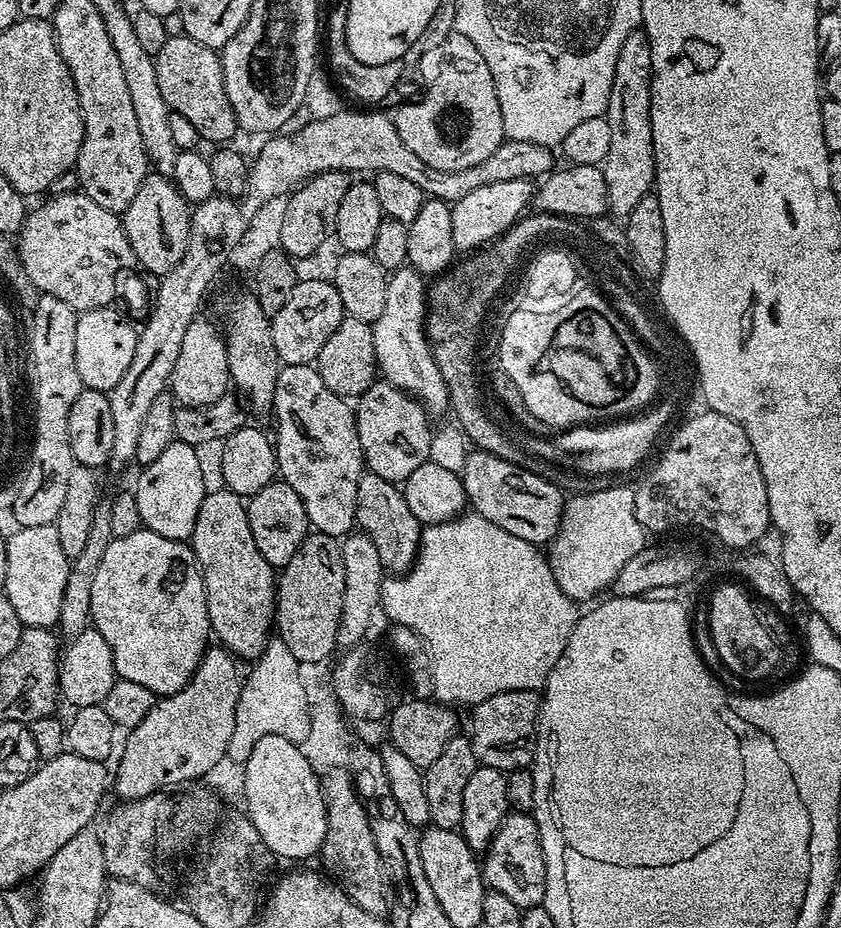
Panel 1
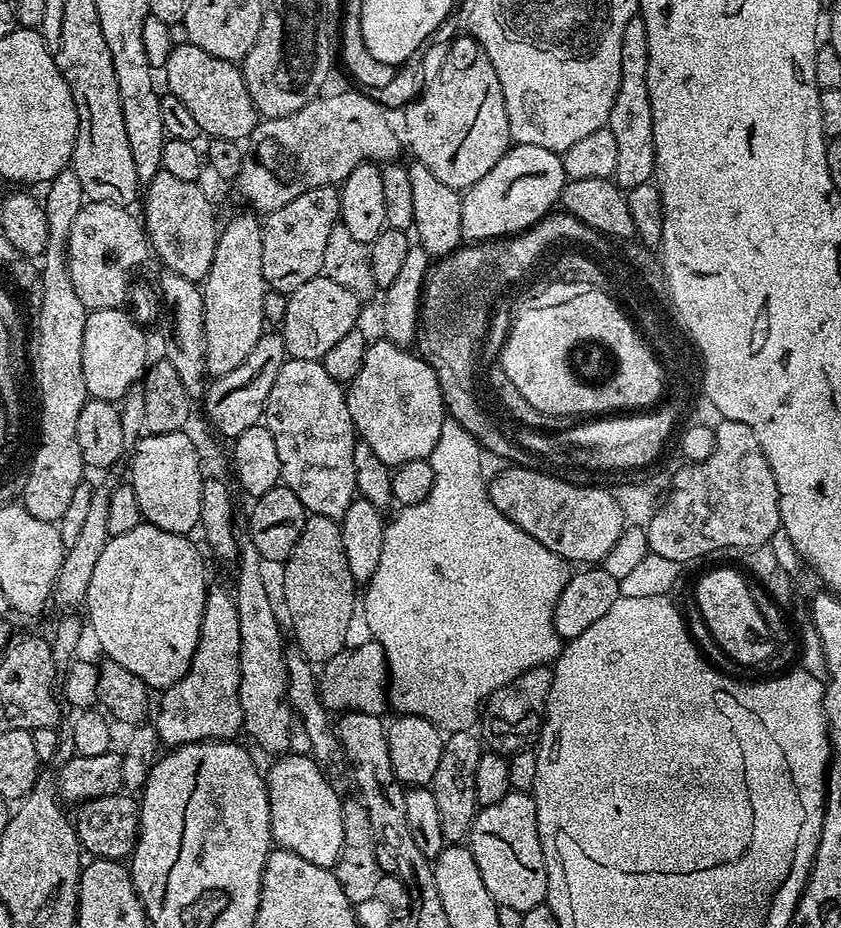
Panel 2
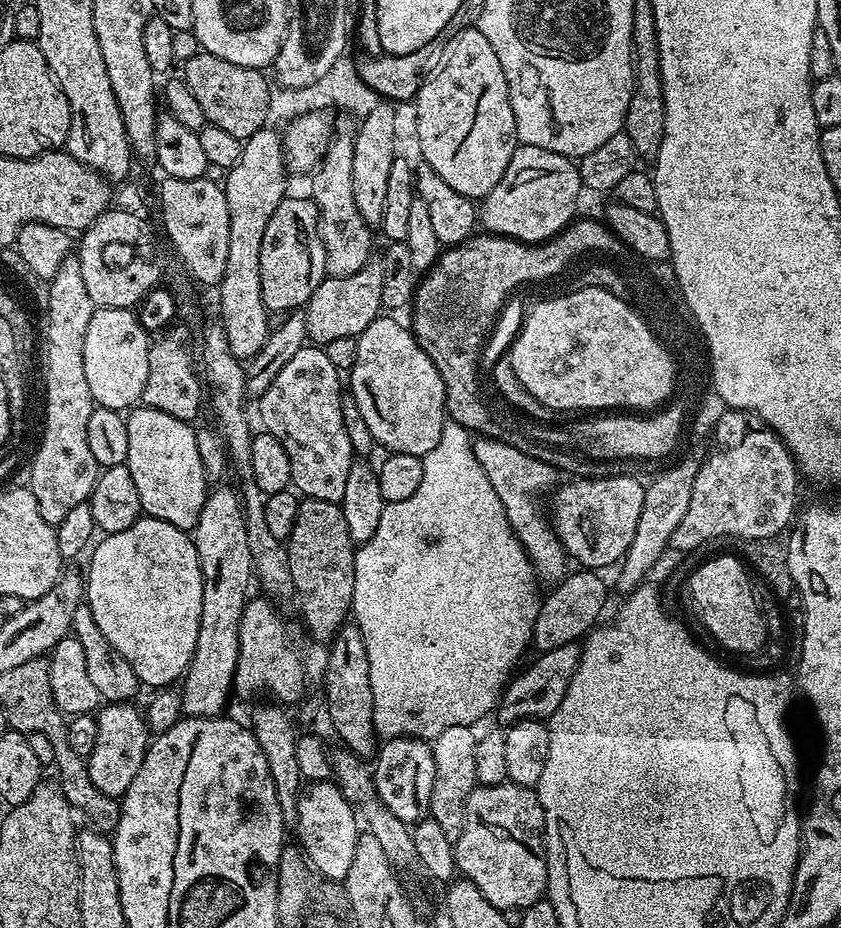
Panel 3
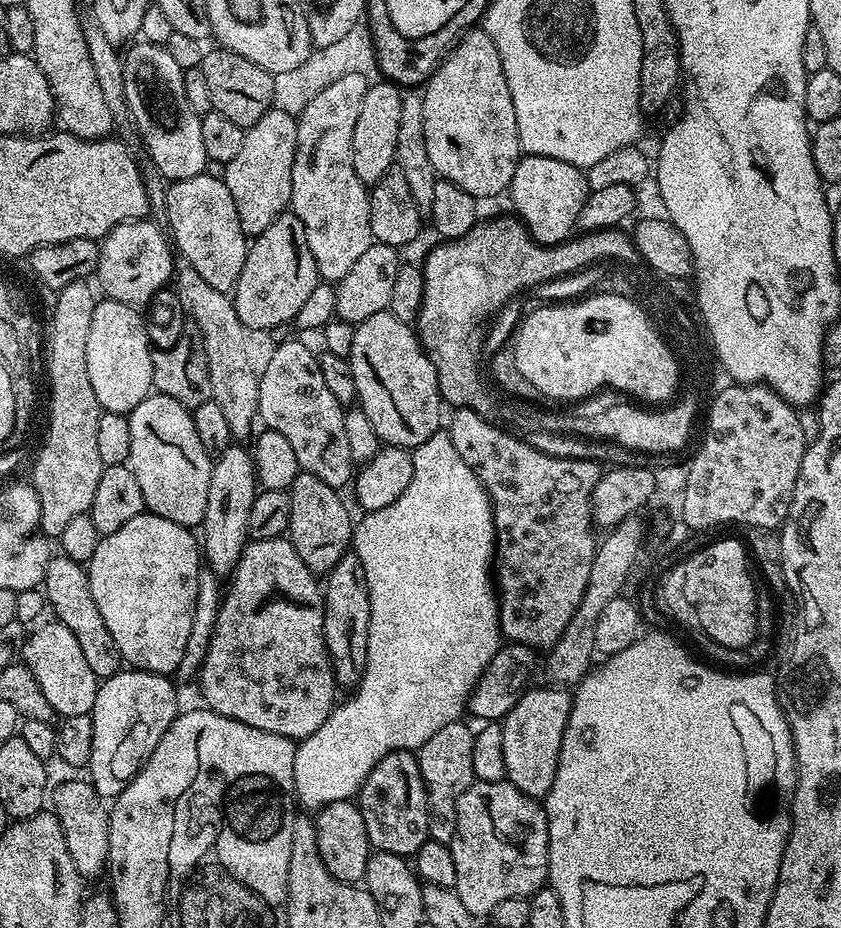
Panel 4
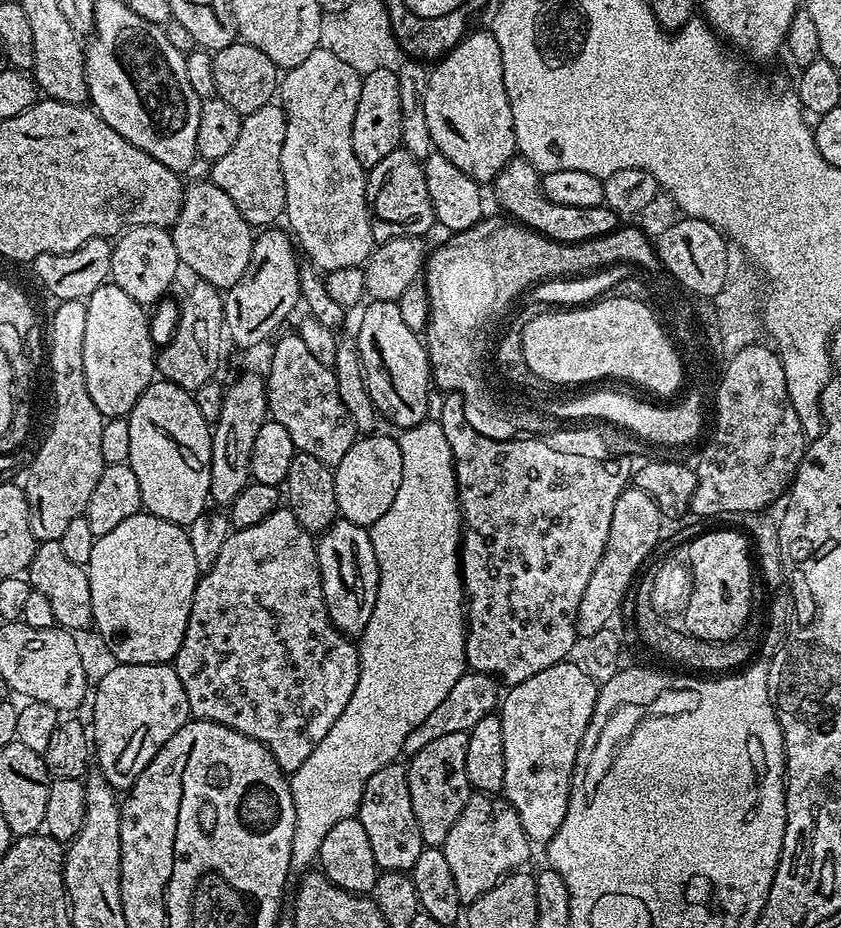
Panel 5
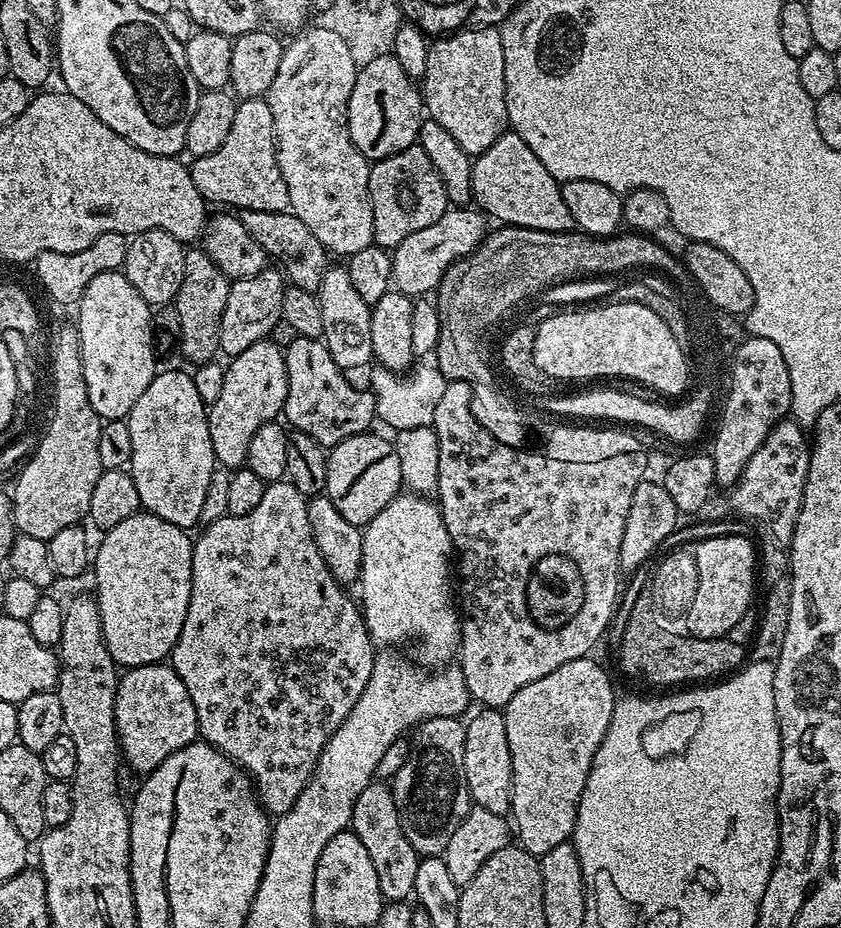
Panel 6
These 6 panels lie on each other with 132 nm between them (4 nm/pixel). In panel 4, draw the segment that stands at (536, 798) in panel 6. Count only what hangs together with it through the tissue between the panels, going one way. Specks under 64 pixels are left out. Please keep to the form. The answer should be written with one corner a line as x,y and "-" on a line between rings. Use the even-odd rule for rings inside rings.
529,687
502,721
502,758
506,758
504,775
508,783
533,798
547,796
554,782
562,734
572,709
572,696
564,693
567,691
563,687
547,687

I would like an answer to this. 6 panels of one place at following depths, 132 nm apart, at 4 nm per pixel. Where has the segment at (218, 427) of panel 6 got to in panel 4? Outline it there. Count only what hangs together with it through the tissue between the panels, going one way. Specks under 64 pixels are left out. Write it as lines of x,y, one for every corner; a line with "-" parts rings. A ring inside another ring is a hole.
239,443
228,445
222,454
212,461
210,474
210,490
206,490
206,514
202,531
202,560
207,567
213,569
220,578
227,577
236,569
238,558
242,554
248,538
248,515
250,506
254,506
254,498
258,491
256,483
256,467
252,461
252,453
247,447
239,448

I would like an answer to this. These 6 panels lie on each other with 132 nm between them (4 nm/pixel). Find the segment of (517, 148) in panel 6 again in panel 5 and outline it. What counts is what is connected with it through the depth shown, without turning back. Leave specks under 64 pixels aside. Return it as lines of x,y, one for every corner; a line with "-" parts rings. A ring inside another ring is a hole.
513,158
497,174
494,187
496,187
497,202
508,211
505,213
511,219
563,244
581,244
590,238
610,234
618,227
616,212
604,204
593,208
575,208
574,206
556,204
550,198
546,198
543,187
538,183
536,167
523,158

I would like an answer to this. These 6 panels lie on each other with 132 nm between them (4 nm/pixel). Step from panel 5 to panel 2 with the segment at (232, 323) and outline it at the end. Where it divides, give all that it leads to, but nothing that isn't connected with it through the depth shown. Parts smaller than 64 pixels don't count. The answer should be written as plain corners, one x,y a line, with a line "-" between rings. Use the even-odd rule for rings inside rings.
333,185
306,190
281,209
267,213
262,227
262,274
271,291
290,293
321,275
330,230
340,219
340,194

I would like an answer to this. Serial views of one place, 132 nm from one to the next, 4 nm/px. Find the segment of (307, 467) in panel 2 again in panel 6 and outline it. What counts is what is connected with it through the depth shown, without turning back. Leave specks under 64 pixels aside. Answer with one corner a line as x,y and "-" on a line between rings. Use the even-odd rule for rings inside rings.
297,335
291,339
284,348
288,393
283,419
295,431
310,434
314,442
329,450
346,438
369,431
376,415
375,398
371,391
355,388
346,382
334,358
330,358
330,350
324,345
323,339
311,340

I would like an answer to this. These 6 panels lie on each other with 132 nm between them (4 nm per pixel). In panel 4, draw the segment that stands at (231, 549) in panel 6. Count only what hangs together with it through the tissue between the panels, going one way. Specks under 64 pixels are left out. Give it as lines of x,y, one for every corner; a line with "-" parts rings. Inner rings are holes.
284,536
245,544
220,601
217,622
198,673
203,707
297,742
306,739
337,703
338,685
324,641
324,598
317,577

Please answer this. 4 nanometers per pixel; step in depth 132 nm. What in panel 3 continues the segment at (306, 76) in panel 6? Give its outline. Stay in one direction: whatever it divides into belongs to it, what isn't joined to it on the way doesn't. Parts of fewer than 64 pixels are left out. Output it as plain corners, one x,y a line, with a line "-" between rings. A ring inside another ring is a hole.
340,136
328,141
328,149
325,150
318,167
311,173
312,192
310,199
316,204
320,215
320,237
322,246
326,250
326,273
328,276
345,276
346,274
358,274
362,266
370,263
368,256
372,252
373,229
364,221
362,214
358,214
358,206
354,203
354,182
350,182
350,174
354,170
354,146
353,137

